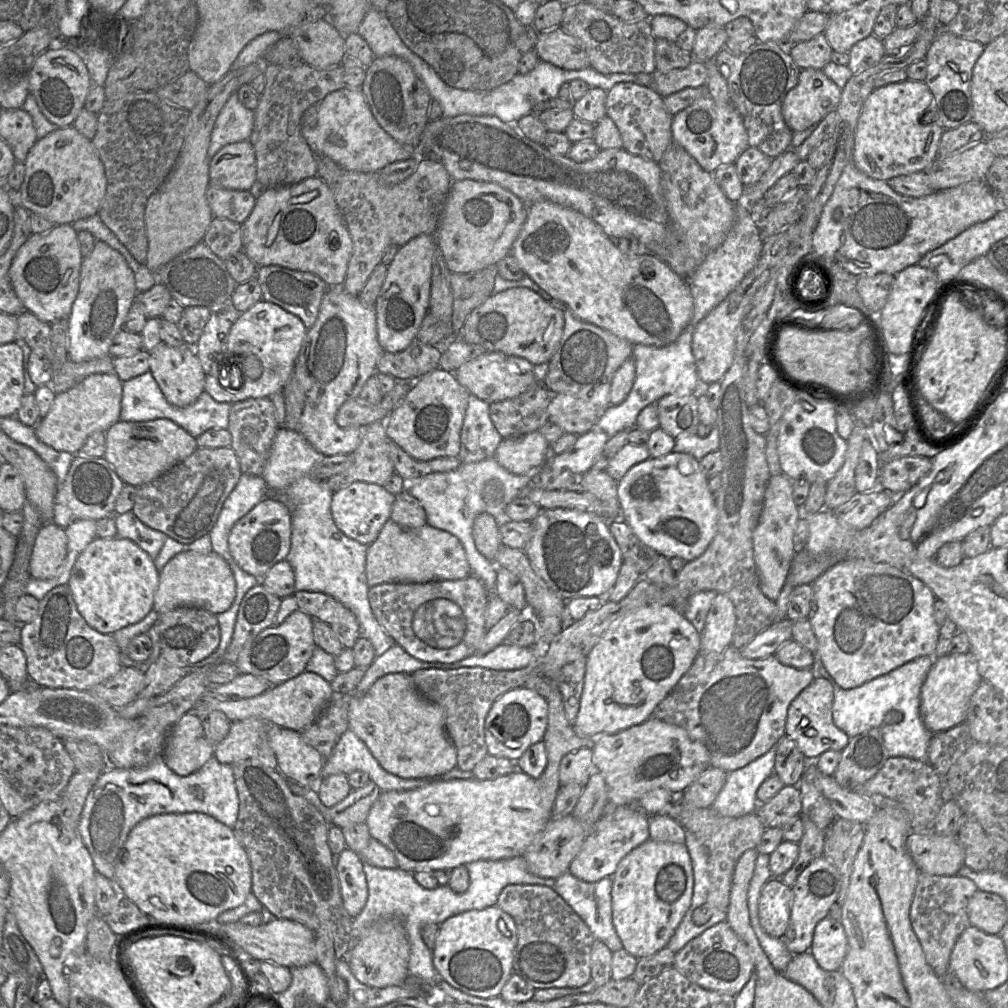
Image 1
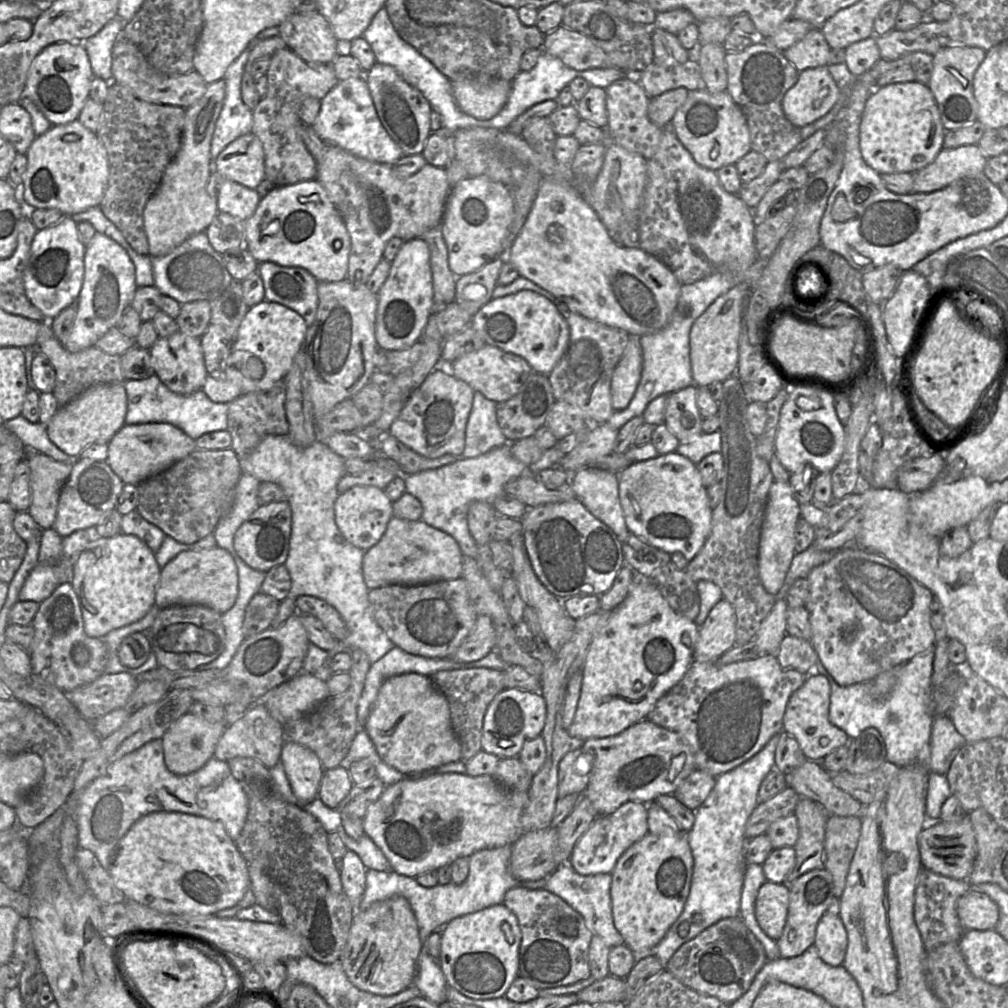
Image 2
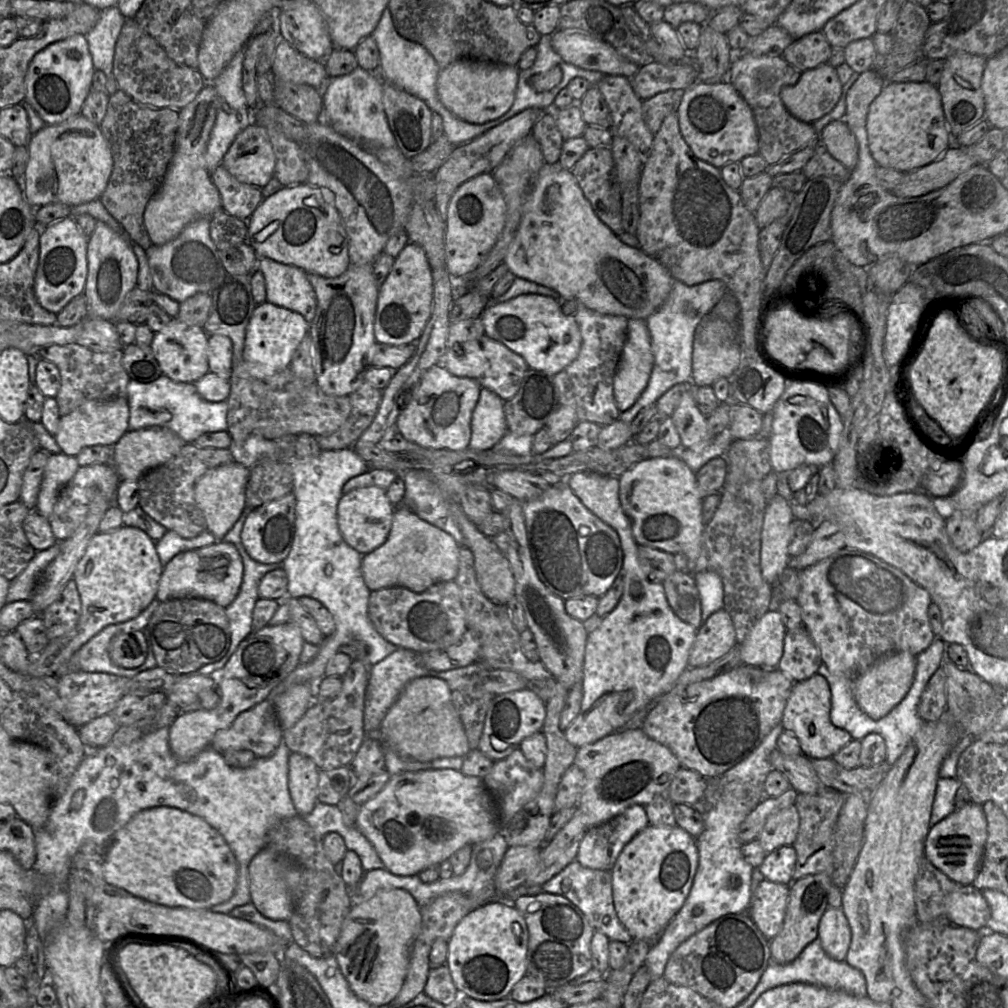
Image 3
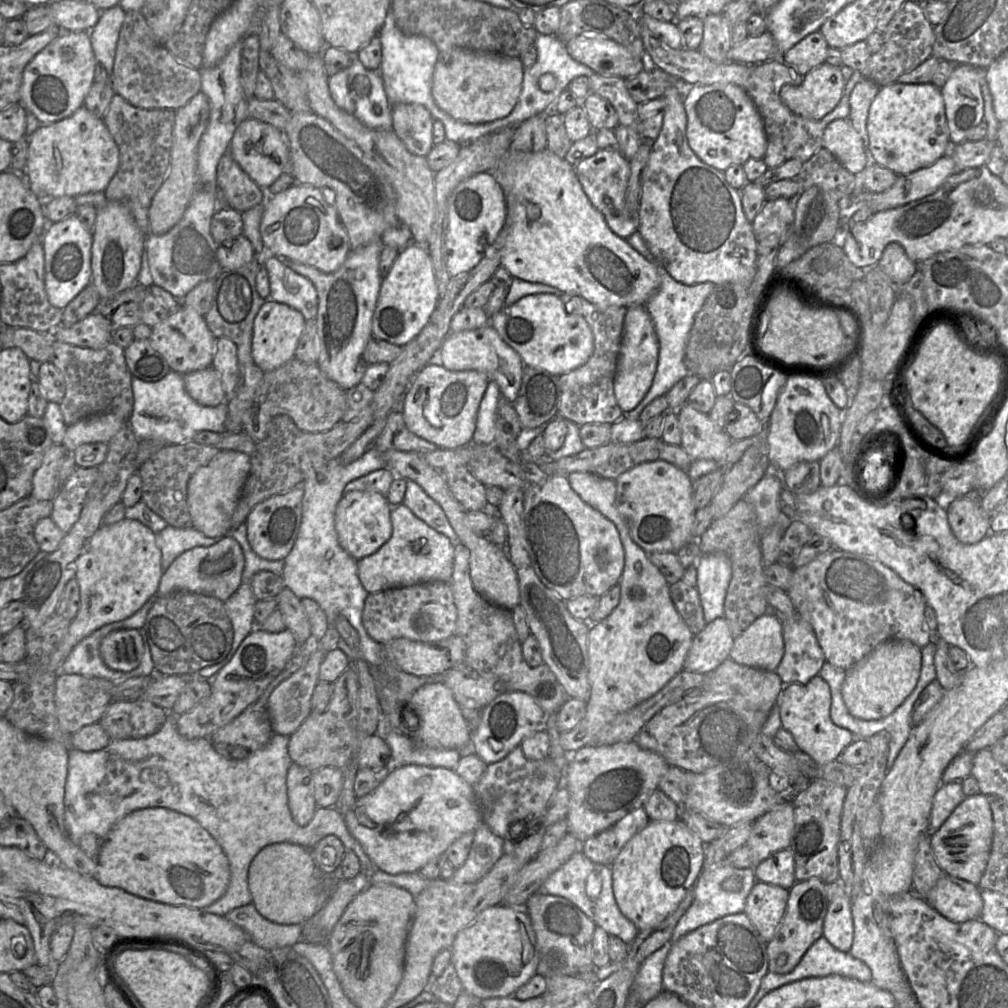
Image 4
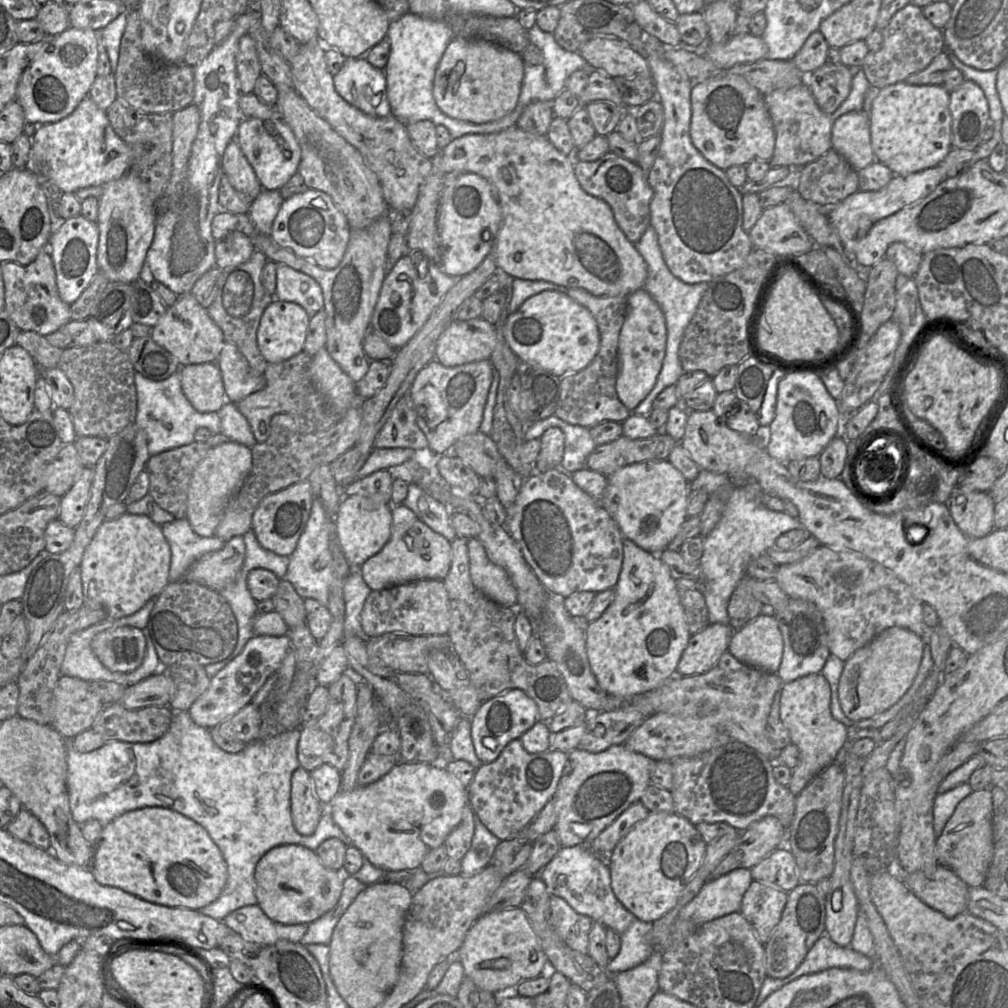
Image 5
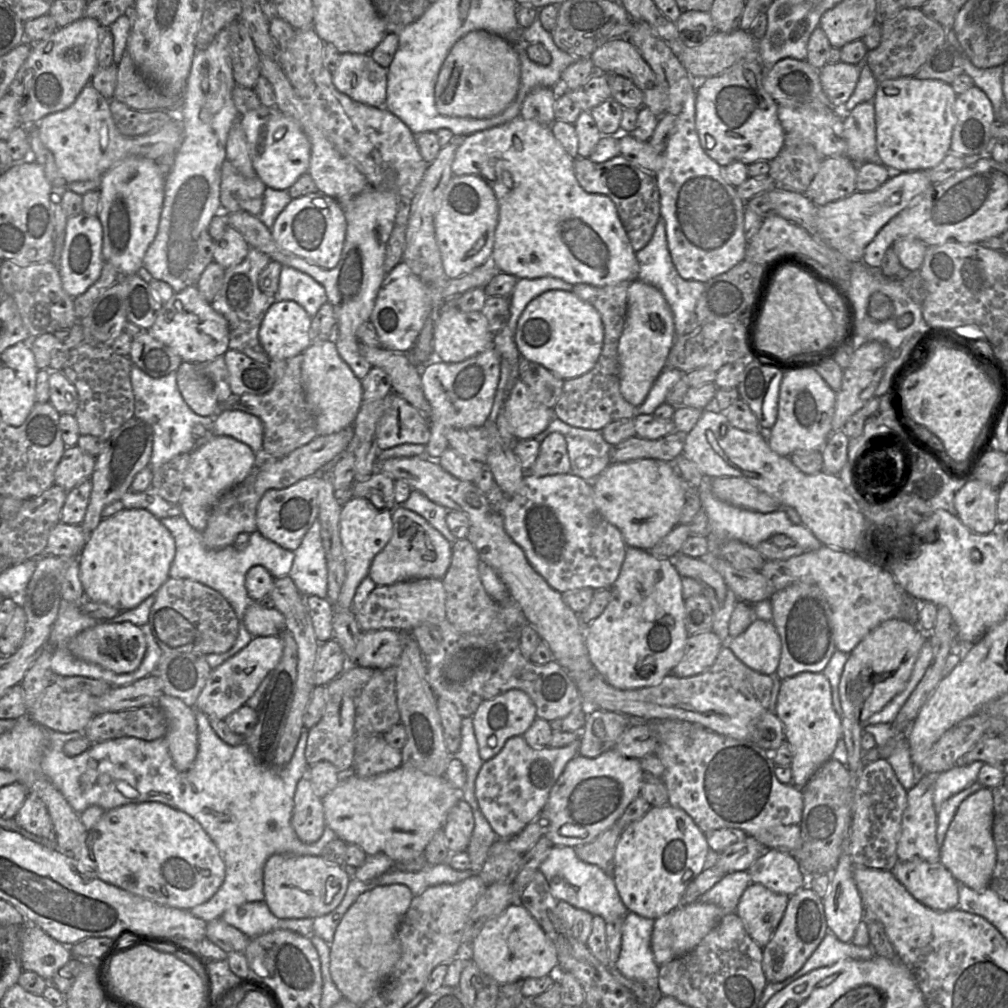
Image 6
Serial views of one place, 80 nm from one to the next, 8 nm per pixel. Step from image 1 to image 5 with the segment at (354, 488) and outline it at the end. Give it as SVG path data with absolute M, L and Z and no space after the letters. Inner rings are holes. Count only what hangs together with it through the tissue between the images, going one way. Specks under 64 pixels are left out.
M362 495L343 497L335 517L335 525L338 542L350 568L360 568L388 542L392 532L391 513L390 504L380 503Z

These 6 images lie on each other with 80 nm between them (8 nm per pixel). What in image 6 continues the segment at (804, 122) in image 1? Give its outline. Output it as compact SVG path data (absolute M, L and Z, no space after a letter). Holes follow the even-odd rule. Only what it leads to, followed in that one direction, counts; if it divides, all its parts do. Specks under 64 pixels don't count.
M842 61L827 63L820 69L822 90L832 106L839 109L848 101L855 90L860 72L857 64Z

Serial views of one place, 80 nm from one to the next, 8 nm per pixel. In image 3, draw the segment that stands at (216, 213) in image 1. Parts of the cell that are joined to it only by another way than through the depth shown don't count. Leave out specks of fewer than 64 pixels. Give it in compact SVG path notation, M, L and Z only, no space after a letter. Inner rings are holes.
M222 164L211 174L221 197L221 208L226 213L247 221L264 199L261 189L240 182Z

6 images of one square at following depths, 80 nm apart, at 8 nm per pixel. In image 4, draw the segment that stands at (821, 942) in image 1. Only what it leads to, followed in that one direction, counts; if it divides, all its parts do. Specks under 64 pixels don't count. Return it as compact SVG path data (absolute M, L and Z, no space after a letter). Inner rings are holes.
M837 884L837 891L833 898L828 901L826 914L822 925L822 936L837 950L849 952L853 939L853 920L851 915L850 894L842 885Z

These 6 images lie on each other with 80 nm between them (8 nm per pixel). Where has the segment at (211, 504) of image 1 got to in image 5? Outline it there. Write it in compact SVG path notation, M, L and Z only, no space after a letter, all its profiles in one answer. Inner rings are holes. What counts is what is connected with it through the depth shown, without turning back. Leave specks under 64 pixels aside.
M193 441L188 445L149 457L144 469L149 475L148 493L163 510L172 514L175 519L186 518L188 488L192 473L211 448L213 447L208 447L204 442Z

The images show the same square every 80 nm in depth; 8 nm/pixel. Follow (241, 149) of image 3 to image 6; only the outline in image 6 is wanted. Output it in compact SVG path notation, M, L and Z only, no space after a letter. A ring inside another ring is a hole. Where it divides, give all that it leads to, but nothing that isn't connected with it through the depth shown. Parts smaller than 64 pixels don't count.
M261 106L240 116L245 132L252 165L264 184L276 190L288 191L292 185L308 172L311 145L301 126L276 106Z

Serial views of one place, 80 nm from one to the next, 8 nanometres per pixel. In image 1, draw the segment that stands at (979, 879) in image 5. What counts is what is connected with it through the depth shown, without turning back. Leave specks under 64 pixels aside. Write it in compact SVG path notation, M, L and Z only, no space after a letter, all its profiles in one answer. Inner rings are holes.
M912 832L906 838L906 848L919 872L955 876L964 865L964 849L956 835Z

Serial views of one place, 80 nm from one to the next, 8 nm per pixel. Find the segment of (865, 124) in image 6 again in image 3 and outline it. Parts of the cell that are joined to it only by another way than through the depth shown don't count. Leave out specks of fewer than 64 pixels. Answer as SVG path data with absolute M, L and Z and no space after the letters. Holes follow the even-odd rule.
M844 120L830 122L820 133L820 143L848 170L858 163L859 146L855 135Z

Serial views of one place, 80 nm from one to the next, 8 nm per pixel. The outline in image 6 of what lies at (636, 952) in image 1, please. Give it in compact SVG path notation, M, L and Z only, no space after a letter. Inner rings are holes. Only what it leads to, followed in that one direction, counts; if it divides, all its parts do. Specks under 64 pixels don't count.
M669 804L651 807L620 835L614 855L613 881L628 912L655 920L681 905L689 883L705 868L713 866L716 854L709 849L704 833L683 810Z

